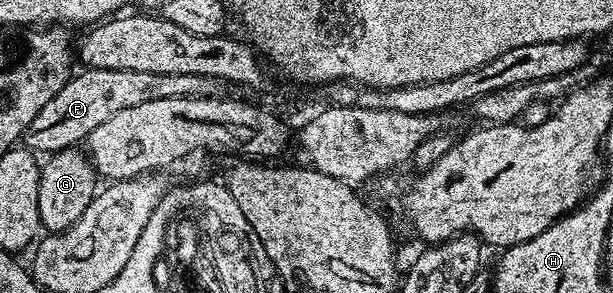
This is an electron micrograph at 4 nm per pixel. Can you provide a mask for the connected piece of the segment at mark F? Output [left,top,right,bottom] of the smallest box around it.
[23,68,219,154]

